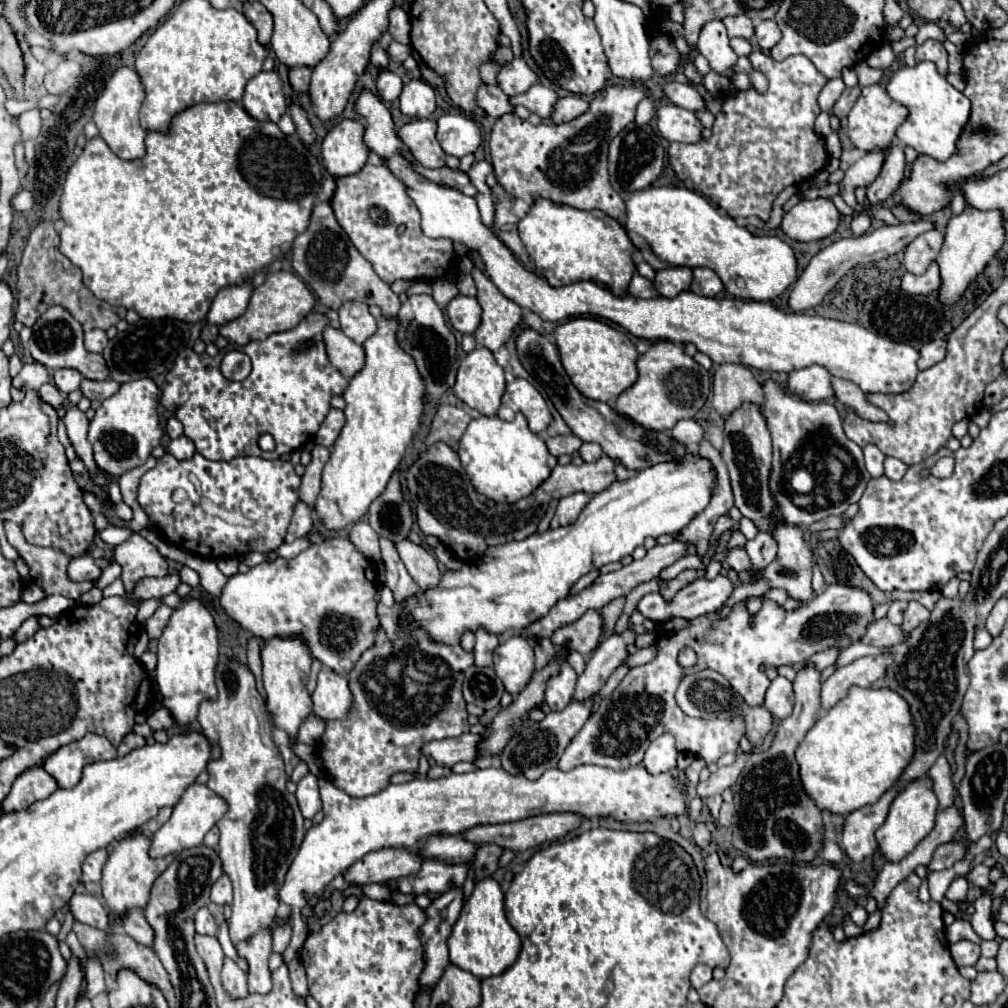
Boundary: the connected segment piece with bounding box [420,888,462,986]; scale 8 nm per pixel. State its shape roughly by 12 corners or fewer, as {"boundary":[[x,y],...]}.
{"boundary":[[462,890],[440,894],[420,928],[424,972],[434,986],[448,960],[448,938],[462,910]]}

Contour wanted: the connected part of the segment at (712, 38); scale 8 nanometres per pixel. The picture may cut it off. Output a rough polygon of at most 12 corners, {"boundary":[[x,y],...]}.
{"boundary":[[712,20],[702,28],[698,52],[726,78],[736,74],[738,56],[726,26]]}

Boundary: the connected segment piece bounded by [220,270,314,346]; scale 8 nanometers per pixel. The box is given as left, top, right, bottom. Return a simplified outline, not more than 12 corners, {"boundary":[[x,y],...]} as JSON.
{"boundary":[[272,272],[220,326],[244,346],[292,330],[314,306],[298,274]]}

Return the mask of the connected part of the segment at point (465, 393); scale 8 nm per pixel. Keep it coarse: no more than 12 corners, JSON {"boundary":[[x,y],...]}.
{"boundary":[[484,346],[458,368],[454,394],[494,416],[504,370]]}

